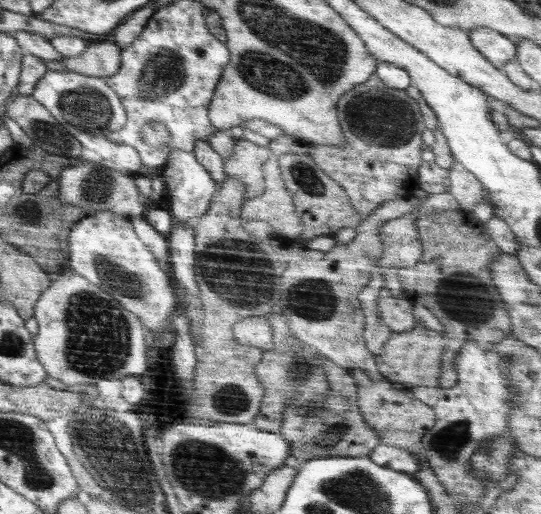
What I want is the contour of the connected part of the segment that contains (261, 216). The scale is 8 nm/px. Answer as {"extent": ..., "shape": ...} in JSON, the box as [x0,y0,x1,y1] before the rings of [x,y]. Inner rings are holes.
{"extent":[240,157,304,240],"shape":[[[275,157],[265,162],[263,174],[267,189],[260,197],[244,202],[240,218],[262,221],[279,233],[279,238],[298,240],[304,226],[297,215],[293,195],[284,186]]]}

